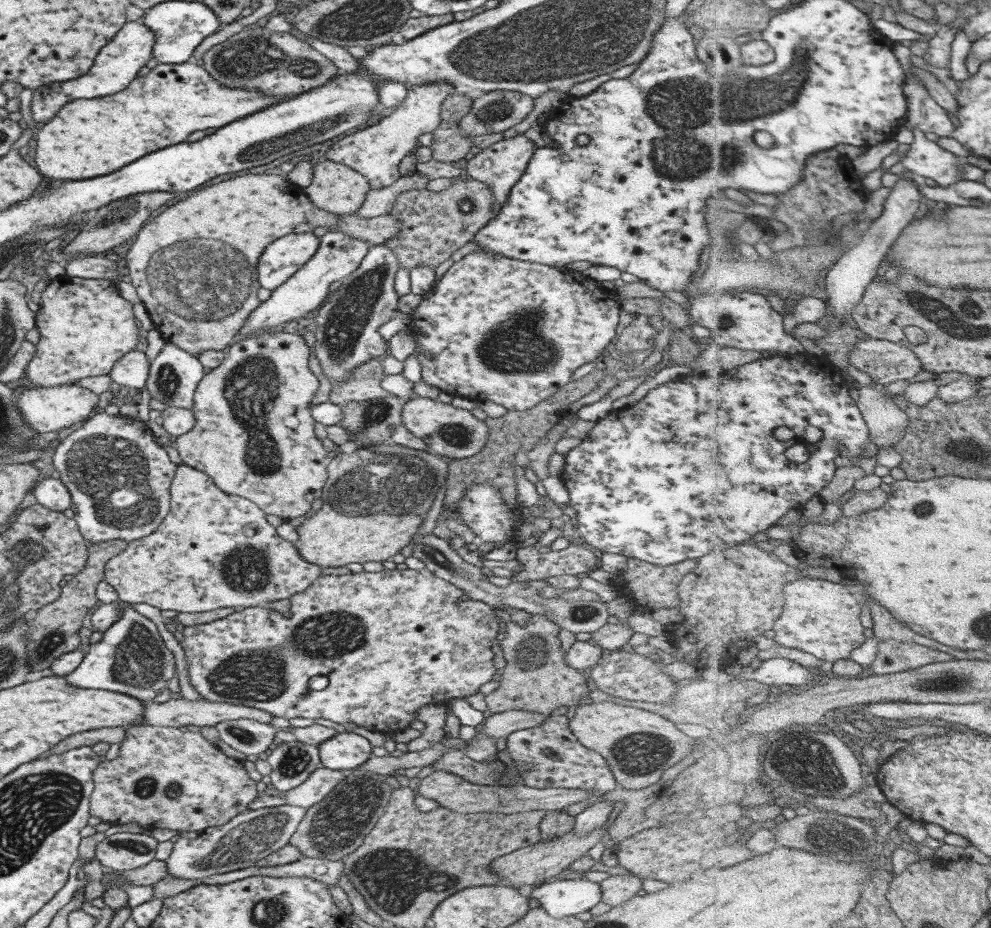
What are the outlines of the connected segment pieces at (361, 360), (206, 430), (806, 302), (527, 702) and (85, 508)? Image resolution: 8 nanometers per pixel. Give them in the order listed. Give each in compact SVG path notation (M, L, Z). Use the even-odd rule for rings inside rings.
M385 243L371 245L360 266L343 278L338 290L328 294L317 308L316 326L312 326L316 335L314 352L324 376L332 385L347 380L351 372L369 360L381 360L389 347L380 336L379 329L399 313L394 276L400 268L396 255Z
M282 329L256 332L256 334L252 334L252 336L244 338L244 340L239 339L232 343L232 346L229 346L229 349L226 351L226 356L220 363L220 366L213 368L209 373L205 374L196 387L192 408L196 419L194 428L190 432L177 437L175 442L175 448L178 449L183 464L192 466L192 468L205 473L226 494L247 498L249 501L257 504L260 510L263 510L266 514L274 514L274 516L278 516L278 518L284 521L291 521L306 514L311 509L312 501L316 500L316 498L322 498L323 489L328 479L327 464L332 457L332 453L324 449L322 440L318 439L314 433L315 420L310 412L310 402L312 402L312 397L320 382L310 371L308 362L310 362L310 348L306 345L303 336L300 336L298 333L284 332Z
M818 297L795 299L792 312L784 315L786 332L791 335L796 326L807 324L807 322L820 322L827 315L828 307L828 302Z
M541 614L530 615L526 626L507 620L506 637L500 644L507 666L500 673L502 686L486 694L488 714L524 710L536 714L555 714L560 706L572 707L590 691L586 673L565 663L558 638L559 626Z
M98 410L80 428L55 444L52 462L60 473L60 480L70 491L73 519L83 537L92 543L110 539L129 542L147 537L169 513L169 488L178 465L171 461L167 450L156 443L152 431L139 419L126 419Z

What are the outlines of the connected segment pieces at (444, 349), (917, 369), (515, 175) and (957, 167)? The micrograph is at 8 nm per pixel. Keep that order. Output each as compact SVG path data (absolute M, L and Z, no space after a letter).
M472 252L456 262L442 276L428 294L422 297L421 303L414 309L411 316L410 329L416 343L415 352L421 364L421 376L428 384L440 388L441 391L450 392L451 395L470 396L470 399L487 400L509 411L517 413L529 412L532 408L545 401L552 394L562 390L564 385L570 384L574 370L588 362L601 360L608 352L617 334L619 324L624 321L622 308L615 291L601 285L600 281L592 280L582 273L566 271L563 268L530 263L506 258L486 252Z
M868 337L849 351L850 363L868 373L874 384L881 387L913 380L925 370L925 364L914 349L890 340Z
M523 134L509 139L502 139L490 145L490 147L482 149L481 152L467 161L465 168L467 170L467 176L487 184L490 189L492 189L492 193L494 193L498 204L504 206L504 204L508 202L510 190L512 190L514 184L520 180L522 173L528 166L529 158L537 148L538 147Z
M912 128L912 132L917 136L916 142L910 144L901 161L907 171L932 178L943 187L963 180L961 168L967 163L966 159L944 150L936 141L928 140L919 128Z

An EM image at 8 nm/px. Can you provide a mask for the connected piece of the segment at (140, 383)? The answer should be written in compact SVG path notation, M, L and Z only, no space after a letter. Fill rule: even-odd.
M134 349L116 361L108 375L119 385L140 389L147 383L150 365L146 353Z

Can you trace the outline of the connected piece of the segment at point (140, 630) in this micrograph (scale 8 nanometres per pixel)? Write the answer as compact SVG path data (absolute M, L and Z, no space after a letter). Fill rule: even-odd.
M118 600L119 617L103 632L102 639L92 643L88 648L88 653L83 656L82 662L72 671L72 674L64 676L66 684L77 689L96 689L112 691L116 693L128 694L140 702L153 700L160 692L167 688L167 684L174 674L177 673L174 655L164 645L164 640L160 637L156 624L138 613L130 603L123 603Z

